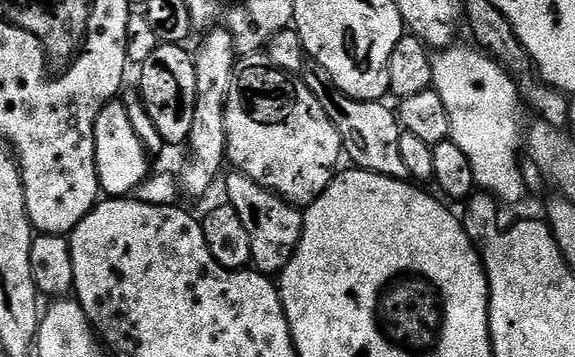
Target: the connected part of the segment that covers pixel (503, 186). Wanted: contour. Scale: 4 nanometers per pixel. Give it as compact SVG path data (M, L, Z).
M461 45L439 50L432 58L432 77L434 78L432 89L440 93L440 101L444 101L444 109L448 109L449 139L456 145L460 145L464 157L468 157L469 163L472 164L475 184L483 192L493 195L499 204L518 203L528 195L522 180L518 155L518 146L521 148L524 143L524 127L518 124L518 103L520 107L518 87L495 59L491 59L481 50L473 50L469 51Z

